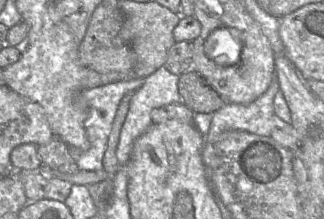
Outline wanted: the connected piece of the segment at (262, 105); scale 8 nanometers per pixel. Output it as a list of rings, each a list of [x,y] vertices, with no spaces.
[[[273,78],[267,91],[252,103],[225,103],[213,113],[205,141],[214,144],[224,132],[233,130],[270,137],[274,128],[274,97],[279,90],[278,80]]]

